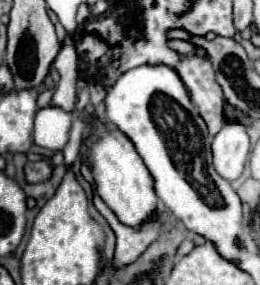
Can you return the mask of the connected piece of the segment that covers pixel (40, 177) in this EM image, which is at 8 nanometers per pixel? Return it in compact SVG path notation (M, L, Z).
M28 162L24 172L28 182L44 182L50 178L52 166L48 166L48 162Z

